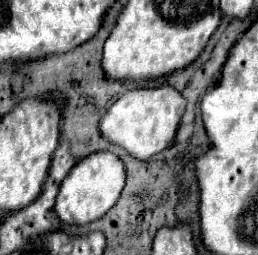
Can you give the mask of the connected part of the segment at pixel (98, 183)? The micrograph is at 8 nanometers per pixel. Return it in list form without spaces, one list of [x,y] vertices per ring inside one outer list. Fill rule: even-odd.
[[[112,152],[90,154],[88,158],[76,162],[72,172],[64,178],[64,184],[60,184],[54,212],[66,224],[86,224],[98,220],[116,204],[124,188],[124,180],[126,180],[126,168],[116,154]]]

